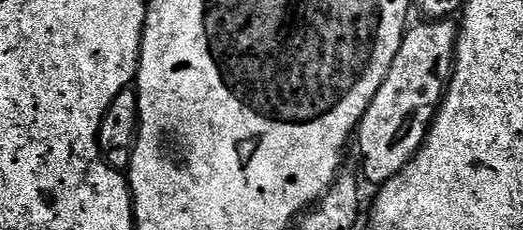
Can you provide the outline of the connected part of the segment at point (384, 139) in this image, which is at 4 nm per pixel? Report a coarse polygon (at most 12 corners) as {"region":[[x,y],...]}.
{"region":[[414,23],[355,133],[386,184],[429,134],[459,28]]}

